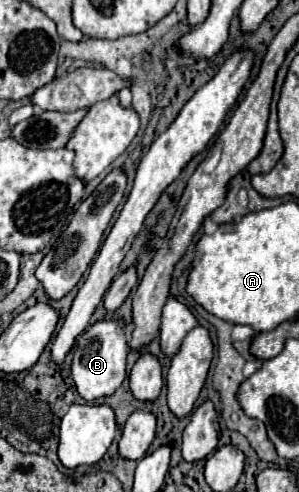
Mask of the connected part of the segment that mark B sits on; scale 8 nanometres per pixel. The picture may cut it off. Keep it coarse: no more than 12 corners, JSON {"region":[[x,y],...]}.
{"region":[[119,319],[89,325],[75,341],[71,377],[93,401],[125,379]]}

